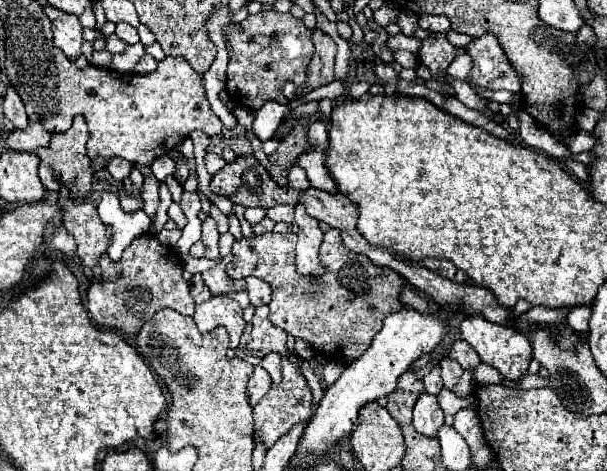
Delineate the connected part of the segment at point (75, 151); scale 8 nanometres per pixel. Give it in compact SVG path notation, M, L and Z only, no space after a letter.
M77 115L73 119L71 129L63 131L63 133L53 133L51 135L51 141L49 141L49 147L37 149L37 157L41 159L39 179L45 183L45 189L59 191L59 187L65 185L69 189L69 195L73 199L87 197L91 193L91 177L93 177L93 171L91 171L91 159L87 157L87 151L85 151L87 135L89 135L87 123L85 123L85 119L81 115Z

